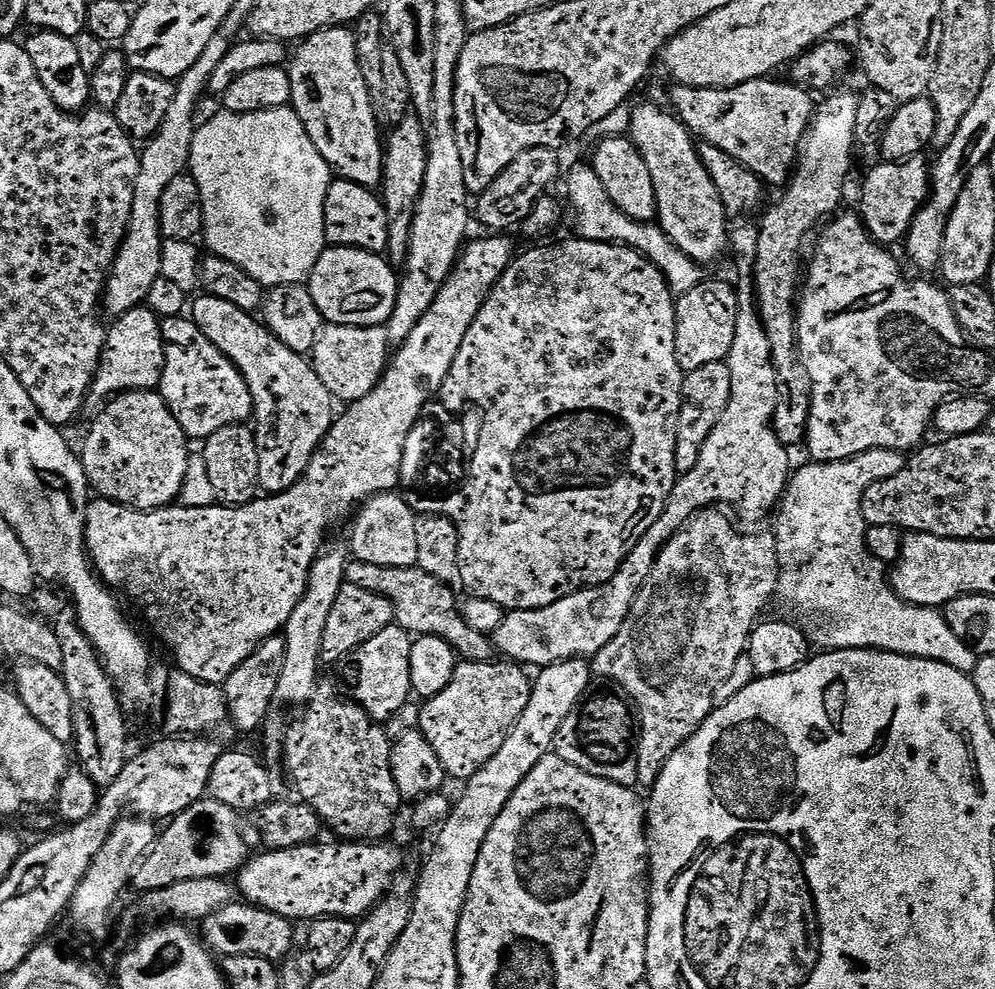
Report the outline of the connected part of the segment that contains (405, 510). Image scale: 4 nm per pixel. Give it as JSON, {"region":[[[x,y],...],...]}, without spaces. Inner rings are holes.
{"region":[[[395,491],[374,496],[355,513],[356,525],[352,528],[350,552],[362,562],[374,562],[374,566],[415,568],[418,562],[418,530],[414,530],[417,513],[406,503],[403,495]]]}

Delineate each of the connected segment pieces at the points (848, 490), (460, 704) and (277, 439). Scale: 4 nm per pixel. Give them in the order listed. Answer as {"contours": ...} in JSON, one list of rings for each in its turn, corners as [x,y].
{"contours":[[[[870,450],[849,460],[839,460],[829,464],[808,462],[805,468],[791,473],[787,488],[784,489],[782,503],[776,520],[776,553],[780,567],[779,595],[784,595],[788,604],[793,604],[812,623],[810,640],[820,650],[838,648],[875,648],[877,652],[897,652],[903,656],[913,656],[919,660],[942,662],[954,666],[954,670],[965,674],[977,671],[978,657],[971,652],[950,630],[943,615],[935,608],[919,608],[907,604],[892,589],[892,582],[886,566],[870,550],[864,541],[866,525],[862,514],[862,498],[868,487],[882,478],[894,478],[898,470],[904,468],[905,453],[894,450]]],[[[460,662],[446,688],[423,701],[418,730],[434,746],[438,762],[442,762],[451,779],[453,776],[459,782],[467,782],[498,754],[532,693],[530,676],[524,672],[527,671],[515,662]]],[[[200,294],[192,304],[190,319],[234,362],[250,390],[258,446],[259,491],[264,494],[286,491],[308,469],[312,455],[332,426],[331,394],[322,386],[322,378],[318,378],[311,363],[301,353],[287,348],[253,313],[238,310],[238,306],[222,302],[222,298]]]]}

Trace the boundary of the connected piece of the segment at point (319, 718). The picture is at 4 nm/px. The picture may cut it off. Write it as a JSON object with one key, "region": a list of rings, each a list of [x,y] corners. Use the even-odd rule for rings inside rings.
{"region":[[[321,683],[313,693],[312,699],[307,704],[299,709],[300,716],[296,716],[292,720],[292,725],[289,728],[285,727],[282,732],[282,749],[284,748],[284,764],[288,767],[288,776],[292,779],[292,784],[296,787],[295,795],[303,800],[315,810],[317,818],[320,819],[321,825],[325,829],[328,828],[333,832],[333,837],[339,838],[344,842],[380,842],[385,839],[384,836],[392,828],[392,823],[396,820],[396,811],[402,805],[402,797],[398,786],[394,786],[394,774],[390,770],[390,754],[392,753],[392,740],[383,732],[381,725],[372,717],[365,714],[363,708],[351,698],[339,696],[330,685]]]}

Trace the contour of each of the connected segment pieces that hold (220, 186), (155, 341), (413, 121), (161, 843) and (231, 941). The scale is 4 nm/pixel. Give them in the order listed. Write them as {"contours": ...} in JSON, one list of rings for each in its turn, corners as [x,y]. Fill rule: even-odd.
{"contours":[[[[292,107],[271,108],[265,112],[251,112],[250,114],[238,114],[237,112],[217,111],[218,114],[213,120],[208,120],[199,125],[196,130],[196,137],[190,150],[188,168],[190,174],[196,180],[198,190],[202,194],[202,210],[204,211],[204,231],[202,240],[208,243],[207,251],[214,256],[221,256],[234,266],[242,266],[250,278],[254,278],[265,286],[275,286],[277,284],[304,284],[308,277],[312,275],[312,267],[318,262],[318,258],[324,252],[326,241],[324,238],[324,203],[328,186],[334,179],[334,173],[328,167],[327,162],[318,154],[314,142],[306,134],[306,126],[298,118],[298,114]]],[[[148,306],[130,310],[115,317],[107,325],[104,349],[96,363],[96,375],[86,397],[89,405],[103,405],[122,392],[146,392],[159,389],[164,369],[164,339],[160,329],[161,317],[155,316]]],[[[410,114],[402,122],[398,122],[396,128],[387,133],[386,143],[384,144],[382,199],[386,210],[386,226],[388,227],[388,251],[386,256],[396,266],[402,266],[408,261],[412,223],[418,206],[418,198],[422,194],[422,186],[426,182],[427,165],[428,138],[426,124],[421,117]]],[[[211,798],[199,800],[194,806],[182,810],[163,825],[152,849],[136,865],[130,877],[131,887],[143,894],[187,880],[228,878],[239,873],[250,859],[244,820],[241,813]]],[[[233,902],[222,906],[222,910],[214,910],[212,914],[204,917],[202,927],[204,927],[202,939],[208,951],[220,958],[257,956],[280,962],[280,959],[292,948],[293,921],[265,908],[260,908],[257,904]]]]}

